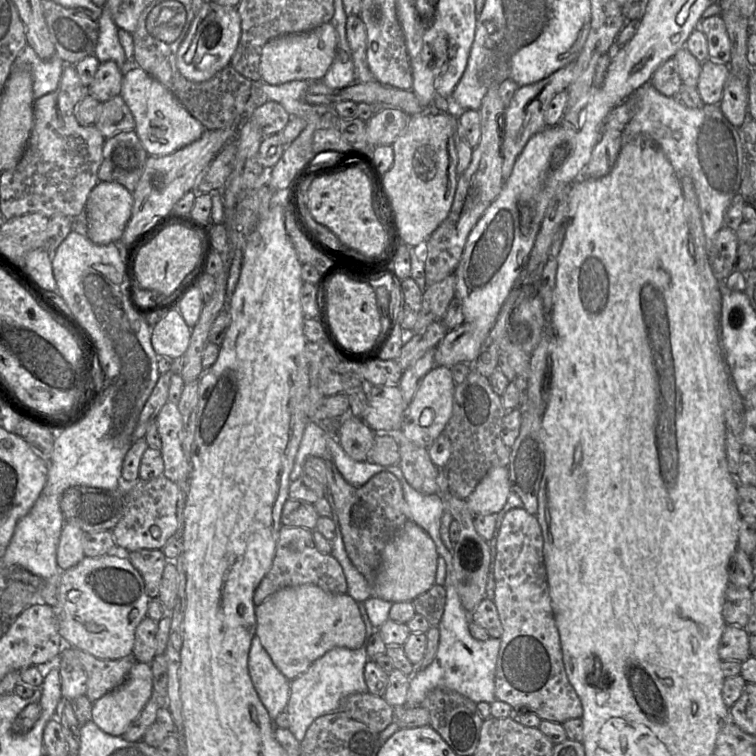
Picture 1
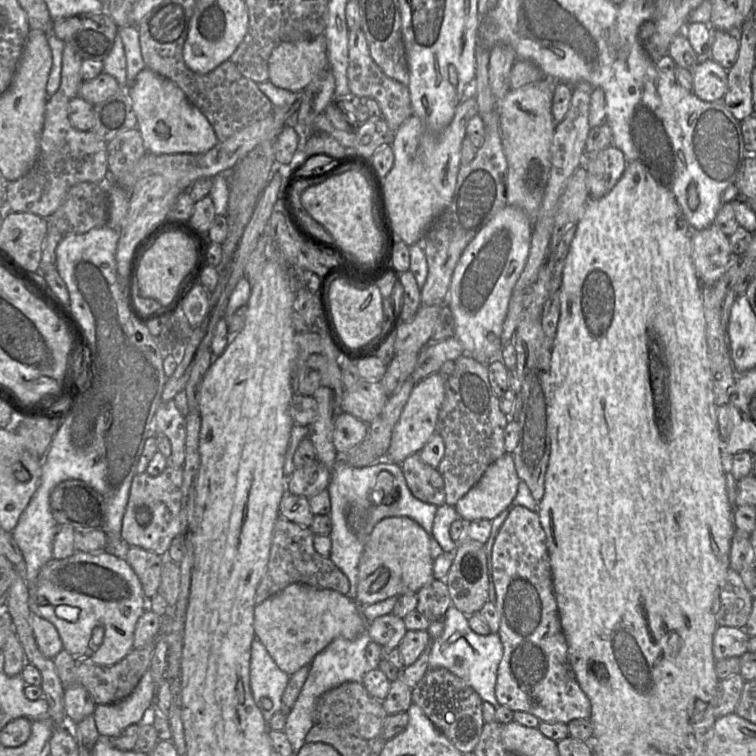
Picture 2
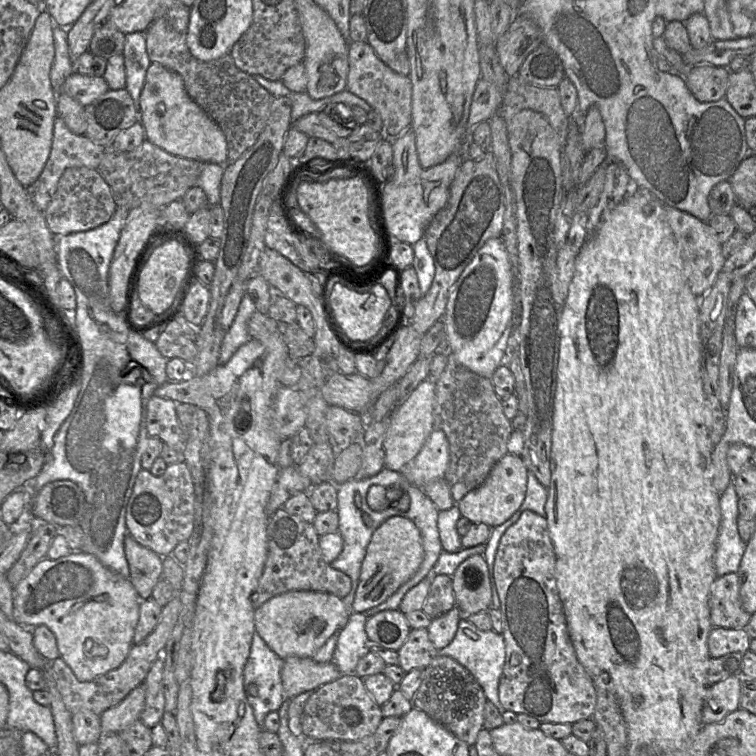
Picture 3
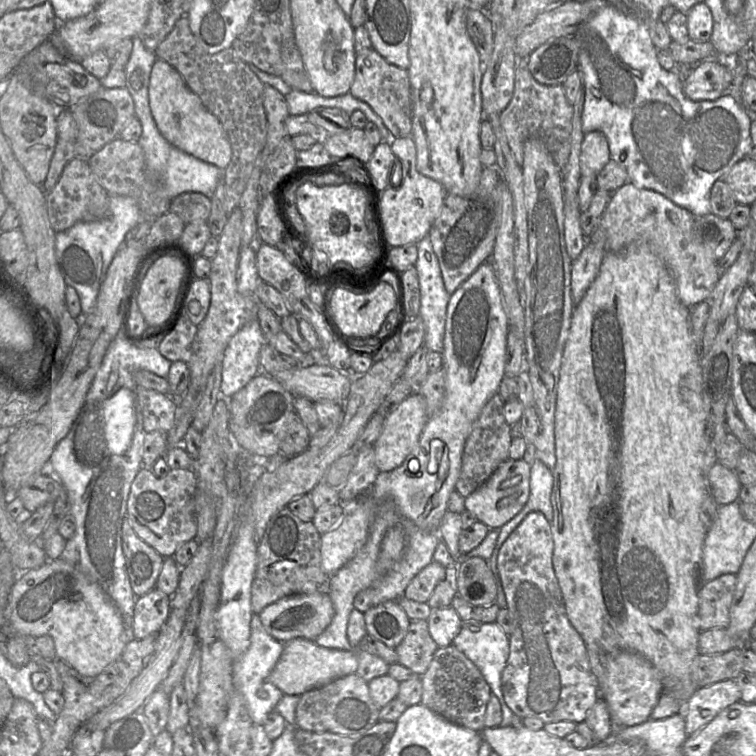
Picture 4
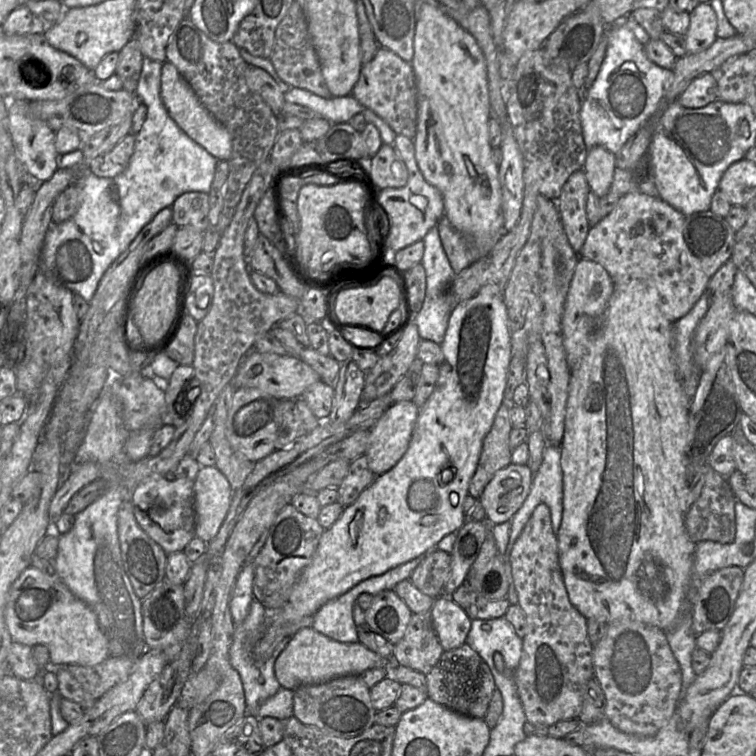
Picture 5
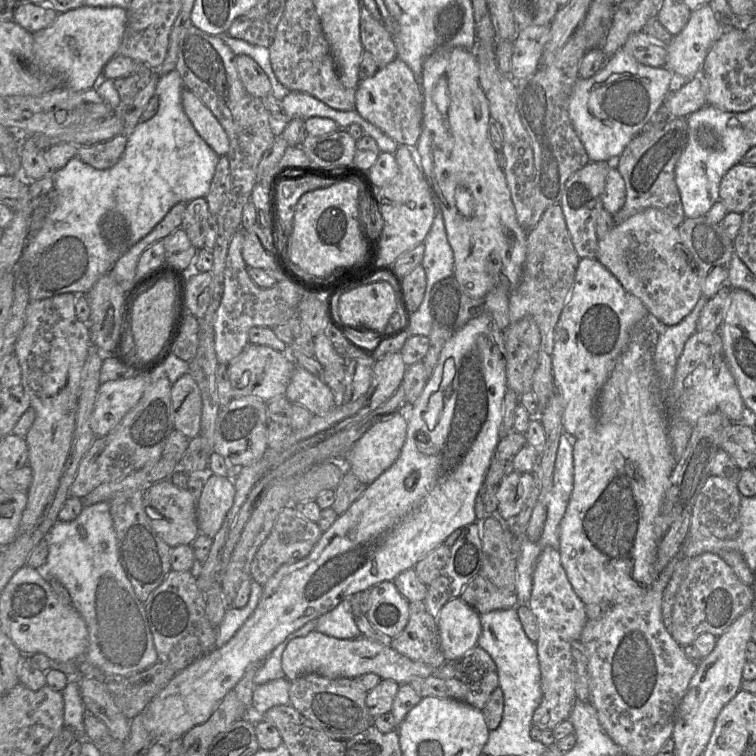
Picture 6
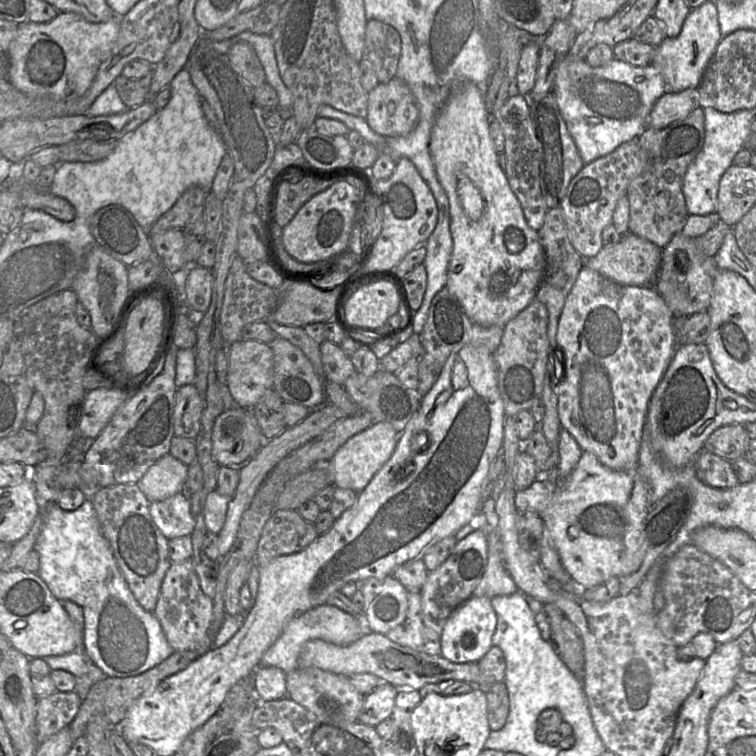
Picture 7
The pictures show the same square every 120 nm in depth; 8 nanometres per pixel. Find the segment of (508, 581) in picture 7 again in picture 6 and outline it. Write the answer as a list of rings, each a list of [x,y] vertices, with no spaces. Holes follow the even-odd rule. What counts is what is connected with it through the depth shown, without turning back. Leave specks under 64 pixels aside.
[[[477,575],[463,589],[460,597],[479,614],[509,609],[518,605],[517,596],[501,591],[483,575]]]

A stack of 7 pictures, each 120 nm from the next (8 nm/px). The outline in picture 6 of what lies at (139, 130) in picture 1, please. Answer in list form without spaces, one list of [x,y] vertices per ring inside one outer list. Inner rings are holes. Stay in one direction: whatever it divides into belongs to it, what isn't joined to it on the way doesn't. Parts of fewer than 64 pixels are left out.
[[[189,89],[182,92],[182,106],[200,137],[219,156],[227,155],[229,138],[213,113]]]

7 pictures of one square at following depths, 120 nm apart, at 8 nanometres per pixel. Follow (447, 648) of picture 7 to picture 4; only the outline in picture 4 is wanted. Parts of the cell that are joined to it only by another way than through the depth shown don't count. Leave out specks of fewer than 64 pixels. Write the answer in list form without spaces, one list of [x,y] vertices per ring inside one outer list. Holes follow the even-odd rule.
[[[452,606],[432,609],[427,621],[431,637],[441,648],[452,644],[463,623]]]

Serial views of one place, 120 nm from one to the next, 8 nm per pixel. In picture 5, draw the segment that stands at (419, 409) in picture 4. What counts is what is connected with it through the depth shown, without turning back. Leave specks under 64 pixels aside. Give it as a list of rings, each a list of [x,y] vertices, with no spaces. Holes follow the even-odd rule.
[[[412,400],[392,403],[369,429],[365,455],[376,477],[391,470],[404,456],[418,414],[419,407]]]

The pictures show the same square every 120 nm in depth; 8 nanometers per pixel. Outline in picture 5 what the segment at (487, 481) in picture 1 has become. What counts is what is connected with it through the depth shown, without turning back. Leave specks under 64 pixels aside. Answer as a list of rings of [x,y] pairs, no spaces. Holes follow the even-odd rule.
[[[510,463],[495,473],[478,498],[489,525],[512,520],[528,497],[533,478],[534,474],[527,464]]]

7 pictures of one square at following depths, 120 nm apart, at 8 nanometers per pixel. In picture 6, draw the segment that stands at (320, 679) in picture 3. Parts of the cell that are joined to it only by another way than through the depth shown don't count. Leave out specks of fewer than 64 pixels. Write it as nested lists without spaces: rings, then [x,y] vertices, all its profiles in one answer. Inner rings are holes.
[[[316,629],[306,636],[297,637],[289,642],[282,654],[281,665],[285,678],[290,682],[307,674],[318,674],[327,678],[358,678],[367,673],[374,673],[381,679],[404,684],[416,677],[425,678],[434,675],[438,669],[411,660],[390,646],[363,636],[355,639],[337,639]]]

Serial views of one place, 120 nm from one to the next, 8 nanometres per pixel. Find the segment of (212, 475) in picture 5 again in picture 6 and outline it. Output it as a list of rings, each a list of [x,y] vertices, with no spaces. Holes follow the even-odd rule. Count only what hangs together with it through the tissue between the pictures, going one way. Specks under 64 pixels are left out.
[[[208,472],[197,500],[197,521],[200,532],[214,538],[220,530],[235,497],[234,480]]]

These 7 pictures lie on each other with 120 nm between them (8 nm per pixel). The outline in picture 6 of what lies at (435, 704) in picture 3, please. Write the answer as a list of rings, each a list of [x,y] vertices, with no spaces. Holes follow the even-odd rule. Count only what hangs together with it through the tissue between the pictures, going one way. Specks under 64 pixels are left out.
[[[478,645],[456,660],[446,660],[435,671],[448,688],[448,698],[483,709],[491,693],[499,686],[497,666]]]

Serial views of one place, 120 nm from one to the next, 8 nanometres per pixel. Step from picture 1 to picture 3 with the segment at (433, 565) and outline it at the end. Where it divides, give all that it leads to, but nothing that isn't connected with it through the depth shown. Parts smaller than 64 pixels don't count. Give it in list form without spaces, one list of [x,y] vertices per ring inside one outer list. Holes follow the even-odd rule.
[[[393,516],[383,522],[373,533],[362,563],[354,612],[365,613],[388,599],[416,573],[423,559],[423,539],[414,522],[401,516]]]

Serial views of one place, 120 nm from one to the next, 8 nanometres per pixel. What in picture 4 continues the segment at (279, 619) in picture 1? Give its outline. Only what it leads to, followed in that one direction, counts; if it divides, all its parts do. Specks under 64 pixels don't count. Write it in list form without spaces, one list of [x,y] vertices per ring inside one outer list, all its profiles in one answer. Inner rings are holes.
[[[298,594],[283,597],[265,607],[260,620],[267,631],[276,640],[286,643],[295,638],[315,641],[329,626],[334,616],[334,607],[329,594]]]

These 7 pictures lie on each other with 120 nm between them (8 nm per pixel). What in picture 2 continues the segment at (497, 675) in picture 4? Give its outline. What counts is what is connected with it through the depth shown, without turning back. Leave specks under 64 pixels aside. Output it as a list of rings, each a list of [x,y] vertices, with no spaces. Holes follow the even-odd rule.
[[[451,605],[443,617],[444,629],[439,638],[432,640],[429,669],[446,668],[463,679],[482,698],[495,708],[500,706],[495,695],[497,671],[503,657],[503,645],[497,633],[480,635],[469,626],[468,616]]]

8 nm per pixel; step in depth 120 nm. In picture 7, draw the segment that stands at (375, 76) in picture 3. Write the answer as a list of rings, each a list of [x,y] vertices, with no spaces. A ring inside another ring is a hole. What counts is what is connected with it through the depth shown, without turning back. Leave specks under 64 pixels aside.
[[[392,78],[368,92],[366,122],[383,137],[408,135],[416,126],[419,109],[409,86]]]

